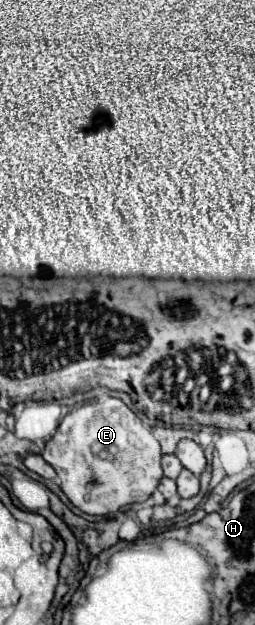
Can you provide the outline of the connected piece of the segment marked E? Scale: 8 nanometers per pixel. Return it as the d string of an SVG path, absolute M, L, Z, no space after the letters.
M106 398L102 402L84 404L68 412L62 424L58 426L56 434L46 442L42 458L56 470L58 484L68 496L68 500L76 508L92 516L106 516L110 512L118 512L122 506L148 500L162 480L162 454L158 440L152 436L150 430L144 428L142 420L118 398Z

